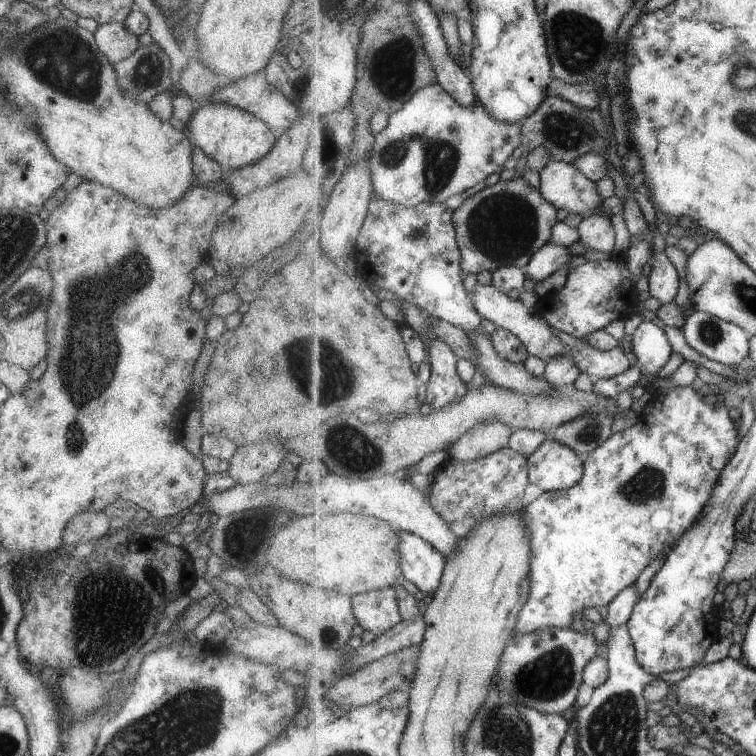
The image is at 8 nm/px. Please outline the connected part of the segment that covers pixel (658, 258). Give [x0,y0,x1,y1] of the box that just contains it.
[649,252,680,304]

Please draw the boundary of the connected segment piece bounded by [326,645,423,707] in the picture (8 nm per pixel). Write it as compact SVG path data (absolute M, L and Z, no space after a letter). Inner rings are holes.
M414 645L404 650L382 658L382 660L370 663L368 666L361 668L359 671L350 673L348 676L341 678L326 694L330 700L337 702L339 705L347 707L361 707L379 703L387 694L402 688L411 688L412 682L419 669L419 658L423 647Z

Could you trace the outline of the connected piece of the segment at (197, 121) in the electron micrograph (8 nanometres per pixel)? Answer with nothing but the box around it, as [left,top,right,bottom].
[189,101,277,171]

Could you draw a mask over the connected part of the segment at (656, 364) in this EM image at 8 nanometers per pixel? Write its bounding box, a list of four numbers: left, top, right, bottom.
[634,321,674,391]

